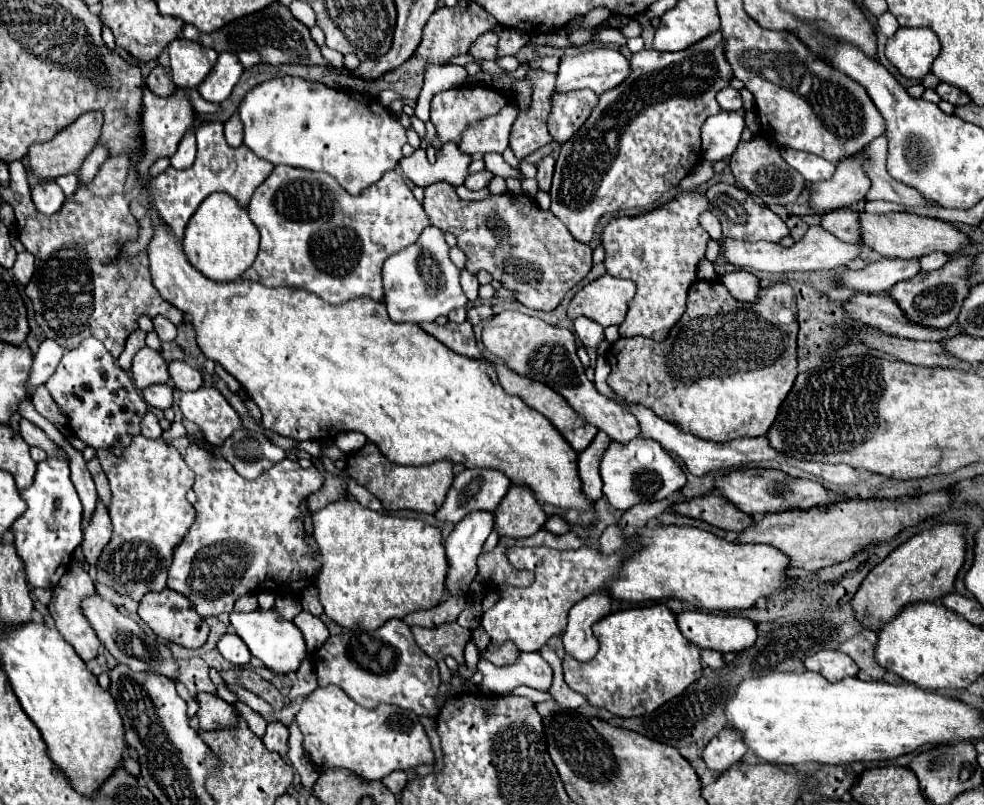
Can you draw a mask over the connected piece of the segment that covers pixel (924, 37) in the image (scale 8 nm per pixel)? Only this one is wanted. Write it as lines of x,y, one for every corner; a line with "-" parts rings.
899,27
885,45
887,59
907,79
923,79
939,55
939,39
929,27

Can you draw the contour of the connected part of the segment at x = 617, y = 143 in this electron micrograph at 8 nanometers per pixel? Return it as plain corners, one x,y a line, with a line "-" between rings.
721,31
697,41
683,51
655,51
643,49
631,57
633,73
617,89
603,93
597,107
585,125
561,145
557,157
553,185
551,185
551,211
581,243
589,243
597,223
625,209
649,209
655,207
661,195
679,185
679,181
691,173
701,159
701,125
707,117
721,111
715,95
733,79
733,71
725,61

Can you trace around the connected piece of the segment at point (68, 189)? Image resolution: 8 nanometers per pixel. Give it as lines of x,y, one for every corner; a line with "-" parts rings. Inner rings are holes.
63,175
63,177
57,177
55,181
61,185
61,189
67,193
67,197
75,193
75,187
77,187
77,175

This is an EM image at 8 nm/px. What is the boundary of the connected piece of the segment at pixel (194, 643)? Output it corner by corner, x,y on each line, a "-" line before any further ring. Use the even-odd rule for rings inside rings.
173,589
147,593
141,599
137,613
143,619
143,623
147,627
151,627
153,633
159,635
161,639
167,639
167,641
177,643
177,645
187,647
187,649
199,649
207,641
207,635
209,635
207,621
195,611
195,605
185,595
181,595
181,593
173,591

